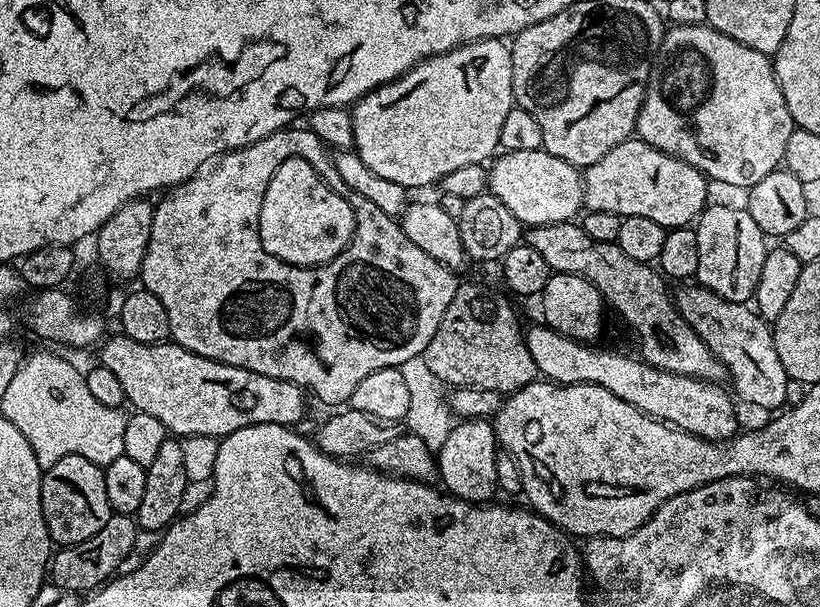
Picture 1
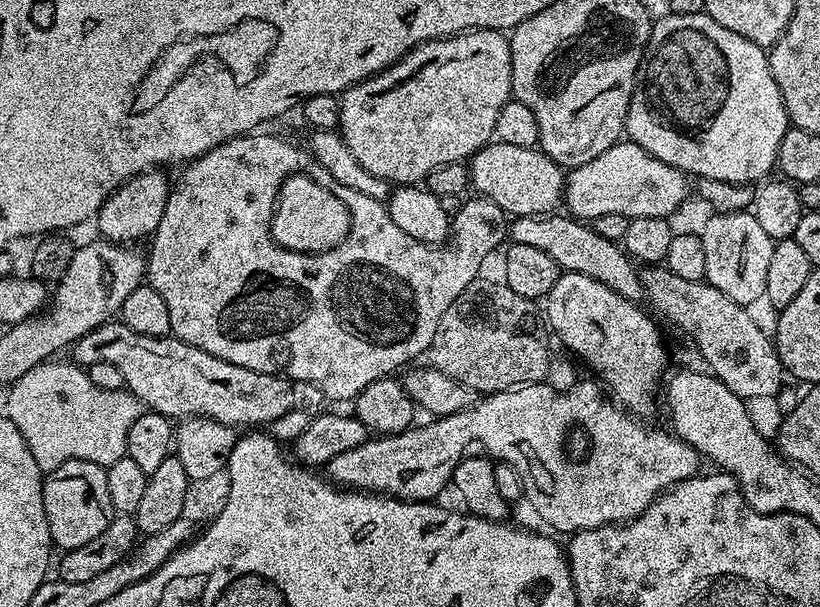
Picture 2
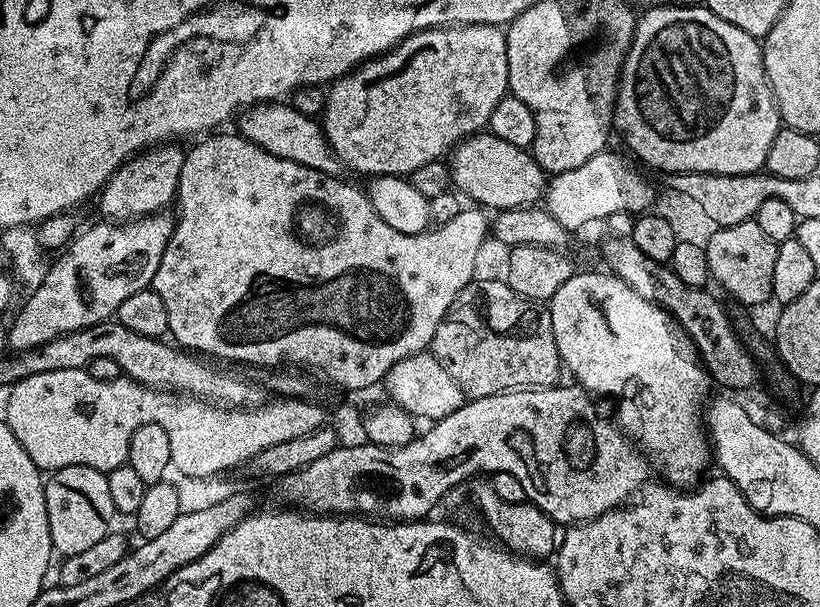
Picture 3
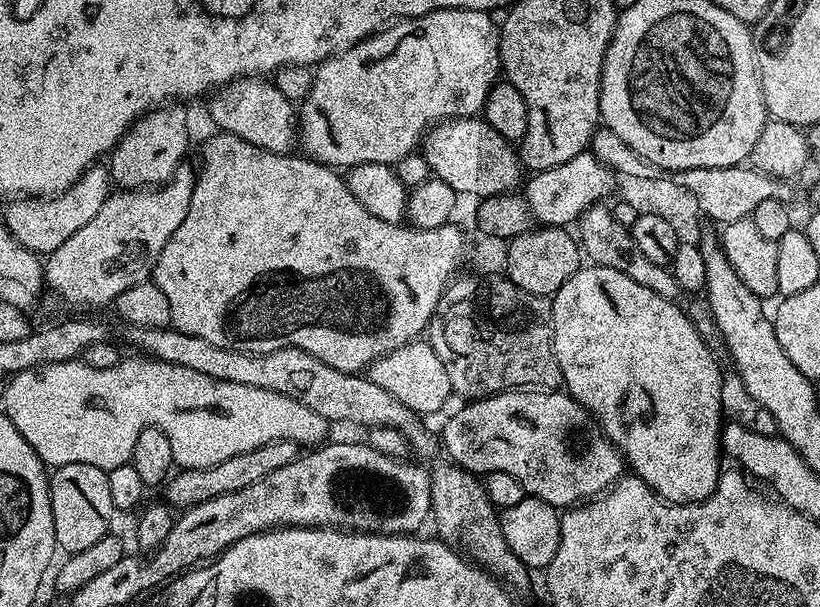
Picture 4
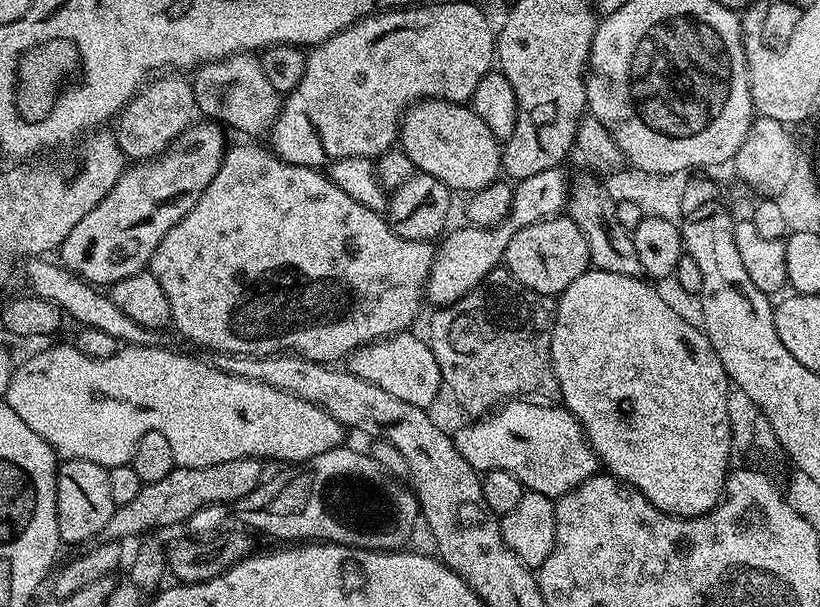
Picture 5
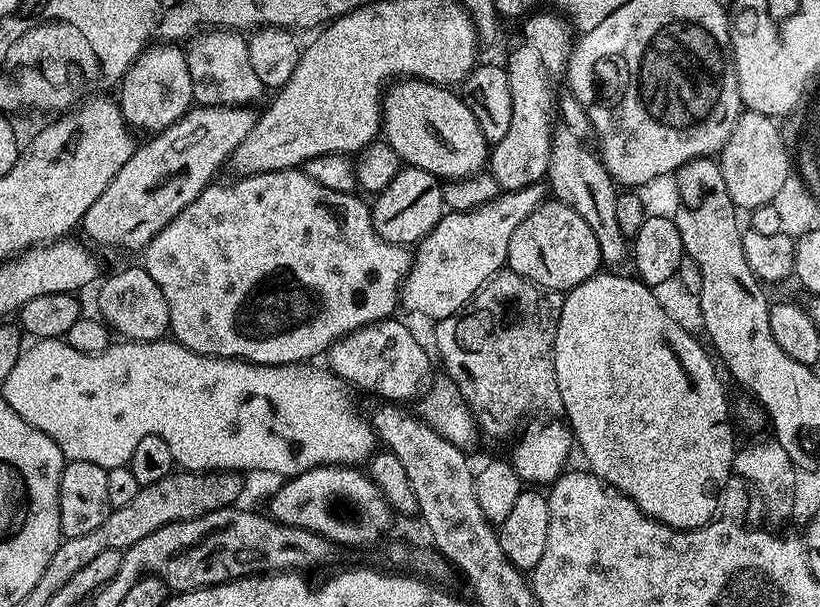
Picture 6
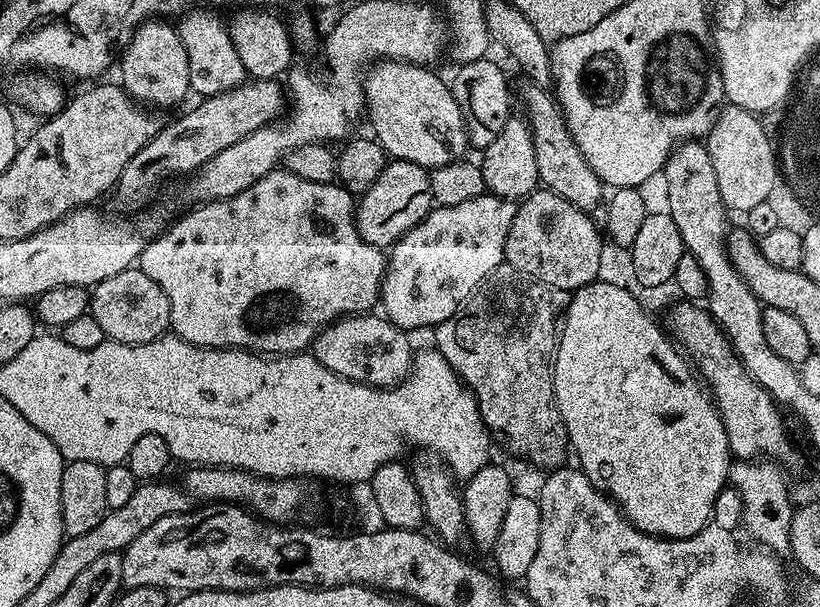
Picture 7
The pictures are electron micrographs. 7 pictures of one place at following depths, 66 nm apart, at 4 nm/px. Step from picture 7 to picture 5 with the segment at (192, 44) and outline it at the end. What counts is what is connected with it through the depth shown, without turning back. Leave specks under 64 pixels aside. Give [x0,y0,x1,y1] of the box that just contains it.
[190,52,282,138]

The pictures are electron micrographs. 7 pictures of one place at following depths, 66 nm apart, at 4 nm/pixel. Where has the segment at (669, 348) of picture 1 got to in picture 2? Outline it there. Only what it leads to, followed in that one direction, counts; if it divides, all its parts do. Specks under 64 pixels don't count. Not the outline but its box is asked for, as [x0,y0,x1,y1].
[507,215,642,302]

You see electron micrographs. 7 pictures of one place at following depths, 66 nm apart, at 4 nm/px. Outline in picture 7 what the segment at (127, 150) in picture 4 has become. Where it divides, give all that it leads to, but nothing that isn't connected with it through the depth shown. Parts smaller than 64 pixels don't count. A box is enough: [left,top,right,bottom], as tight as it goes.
[118,18,190,110]

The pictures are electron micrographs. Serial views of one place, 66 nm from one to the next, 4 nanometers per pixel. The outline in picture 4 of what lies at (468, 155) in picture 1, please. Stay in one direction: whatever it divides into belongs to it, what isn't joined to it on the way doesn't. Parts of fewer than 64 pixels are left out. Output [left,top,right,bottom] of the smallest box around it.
[298,8,502,170]

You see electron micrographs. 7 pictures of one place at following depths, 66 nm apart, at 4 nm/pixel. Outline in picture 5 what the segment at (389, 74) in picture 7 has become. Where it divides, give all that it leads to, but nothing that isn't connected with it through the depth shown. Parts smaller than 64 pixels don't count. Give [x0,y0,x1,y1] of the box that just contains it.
[399,98,502,194]

